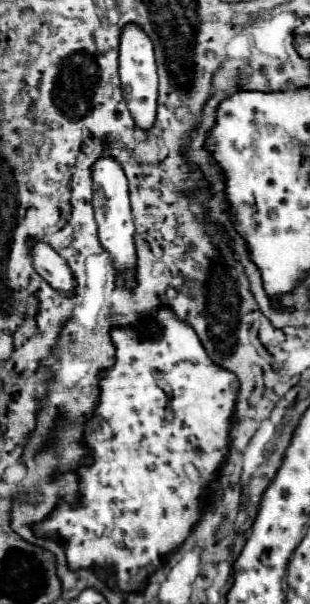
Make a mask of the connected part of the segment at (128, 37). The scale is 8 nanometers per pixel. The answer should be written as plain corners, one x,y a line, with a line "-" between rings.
128,24
120,36
120,80
124,100
140,132
148,132
156,122
156,100
158,100
158,74
154,62
152,40
142,32
140,26

